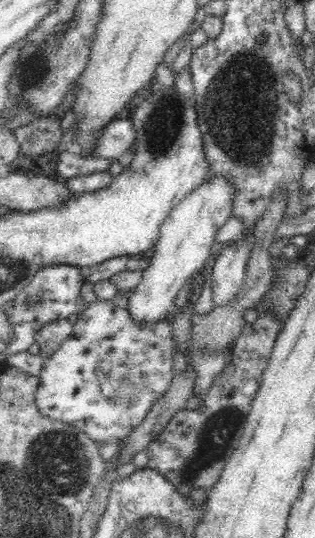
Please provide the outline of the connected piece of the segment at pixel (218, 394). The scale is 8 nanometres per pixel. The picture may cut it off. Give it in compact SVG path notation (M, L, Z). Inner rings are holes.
M259 304L255 308L259 317L255 323L245 325L240 336L234 341L232 357L219 375L216 376L214 384L203 397L203 406L196 411L186 408L176 411L165 425L165 428L149 443L146 449L149 461L147 468L158 471L162 477L170 480L170 485L178 490L178 494L190 497L193 488L208 490L218 481L220 474L226 466L227 460L237 448L238 441L243 434L246 418L251 410L251 405L262 385L262 376L268 366L274 345L288 315L276 318L271 309L263 311Z

